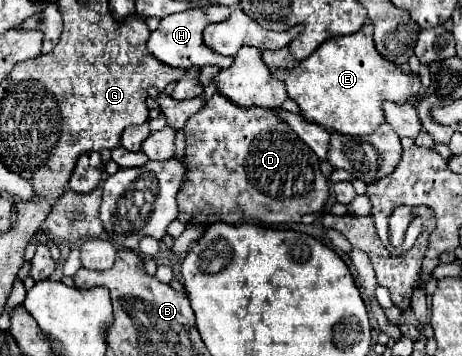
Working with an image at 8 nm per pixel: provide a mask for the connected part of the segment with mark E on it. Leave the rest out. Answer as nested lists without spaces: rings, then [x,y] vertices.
[[[364,23],[360,31],[344,37],[332,37],[322,43],[310,57],[296,63],[294,69],[276,69],[276,79],[286,83],[288,97],[294,99],[304,119],[318,121],[328,131],[344,135],[370,135],[376,127],[386,121],[382,103],[408,103],[410,97],[418,95],[420,77],[404,73],[394,63],[386,61],[374,45],[372,23]]]

